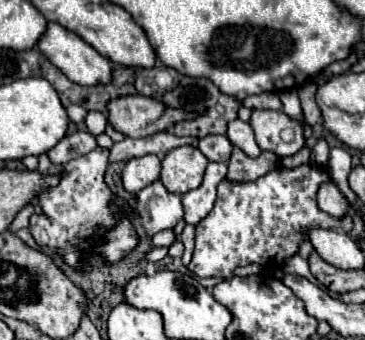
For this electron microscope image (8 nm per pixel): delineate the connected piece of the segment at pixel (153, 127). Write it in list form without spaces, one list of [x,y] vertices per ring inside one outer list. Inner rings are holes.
[[[142,94],[120,96],[108,102],[108,122],[112,128],[130,138],[142,138],[166,130],[170,122],[188,118],[182,110],[166,110],[162,102]]]

